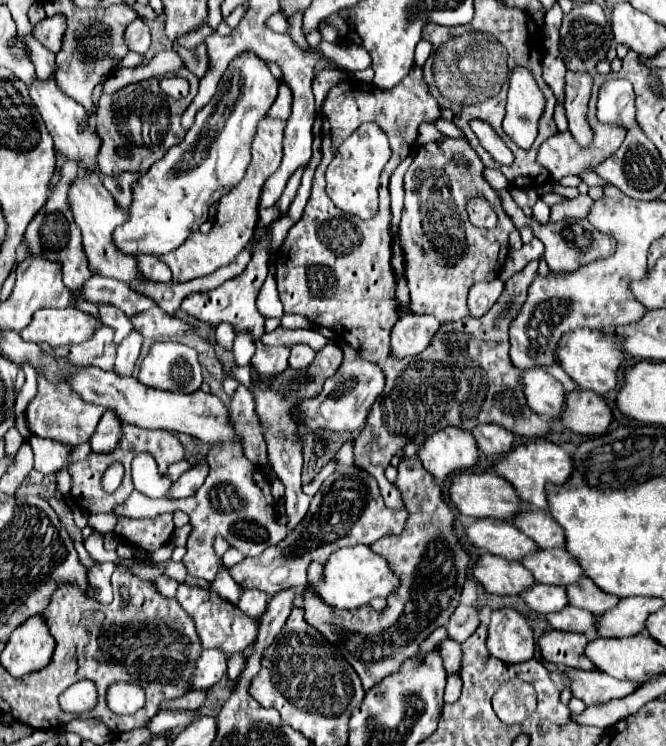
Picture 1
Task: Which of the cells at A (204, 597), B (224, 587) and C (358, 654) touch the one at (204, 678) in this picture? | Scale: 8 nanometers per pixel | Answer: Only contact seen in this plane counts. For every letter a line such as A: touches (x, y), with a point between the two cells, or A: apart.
A: touches (217, 649)
B: apart
C: apart

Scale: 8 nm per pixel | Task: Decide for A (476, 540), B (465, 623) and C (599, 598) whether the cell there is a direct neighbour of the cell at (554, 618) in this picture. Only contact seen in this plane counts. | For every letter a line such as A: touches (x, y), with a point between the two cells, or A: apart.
A: apart
B: apart
C: touches (582, 609)

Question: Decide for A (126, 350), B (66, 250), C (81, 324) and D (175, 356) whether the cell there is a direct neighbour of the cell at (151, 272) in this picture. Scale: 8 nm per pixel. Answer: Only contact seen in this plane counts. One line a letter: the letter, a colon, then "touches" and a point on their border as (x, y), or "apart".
A: apart
B: apart
C: apart
D: apart

